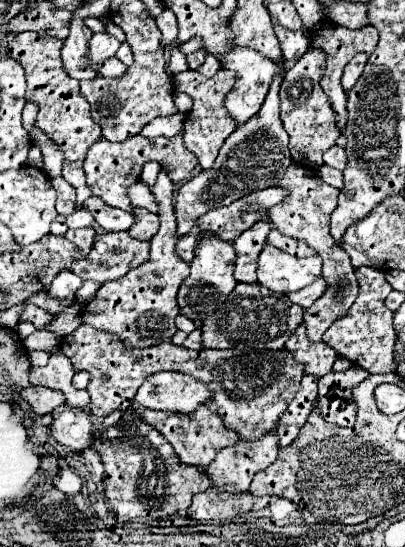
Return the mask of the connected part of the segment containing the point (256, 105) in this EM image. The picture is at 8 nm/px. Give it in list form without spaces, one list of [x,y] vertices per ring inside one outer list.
[[[234,47],[224,55],[216,55],[216,59],[222,63],[224,69],[236,71],[234,89],[226,95],[224,105],[226,105],[226,111],[230,113],[230,117],[240,125],[258,113],[258,109],[262,107],[264,97],[268,93],[268,87],[272,83],[272,75],[276,75],[276,71],[280,71],[280,67],[250,47]]]

